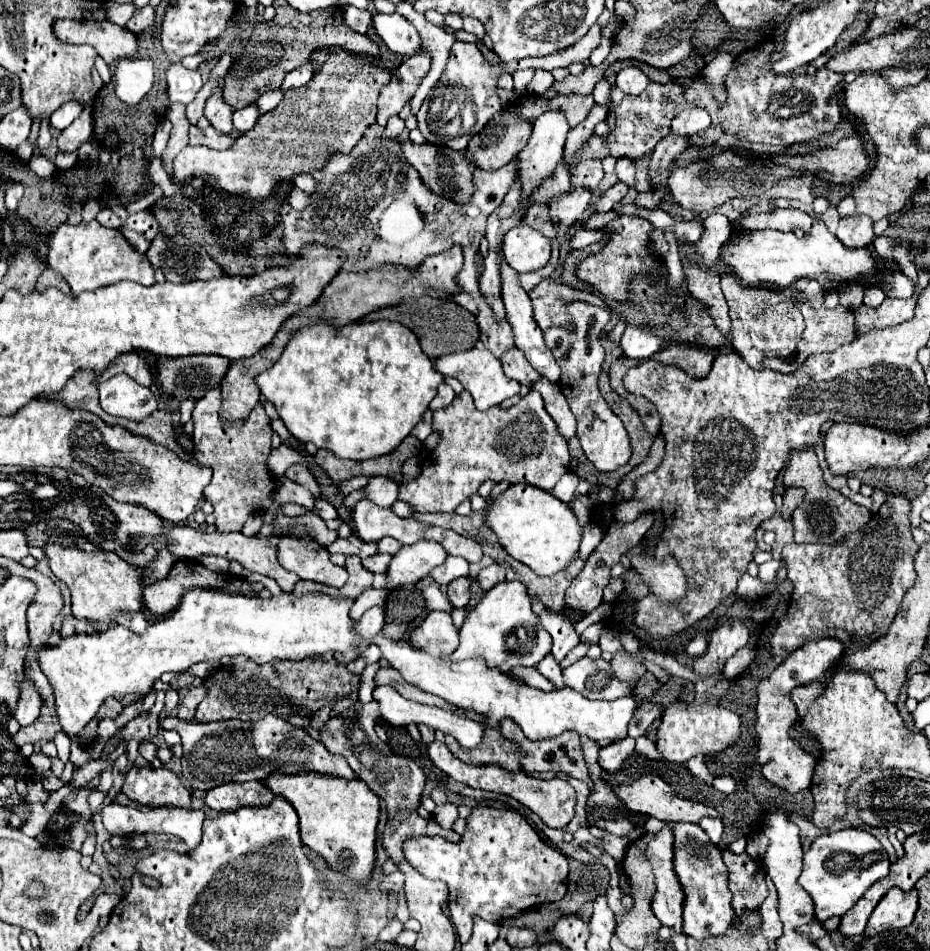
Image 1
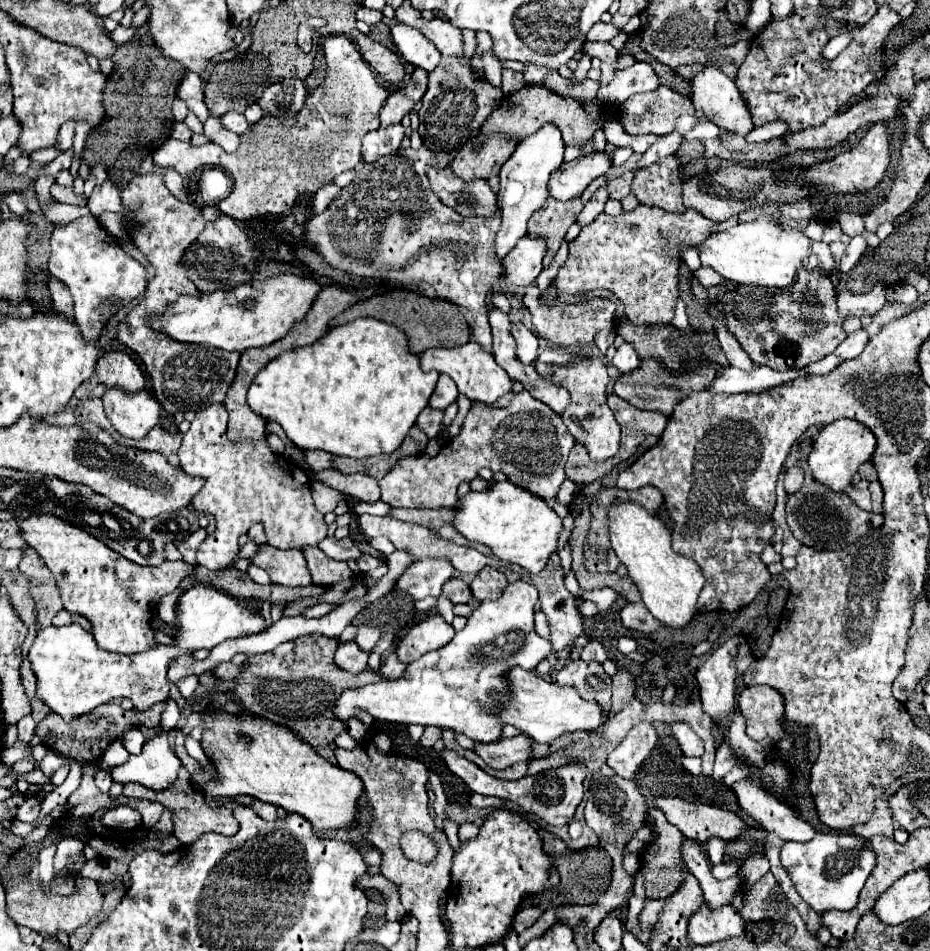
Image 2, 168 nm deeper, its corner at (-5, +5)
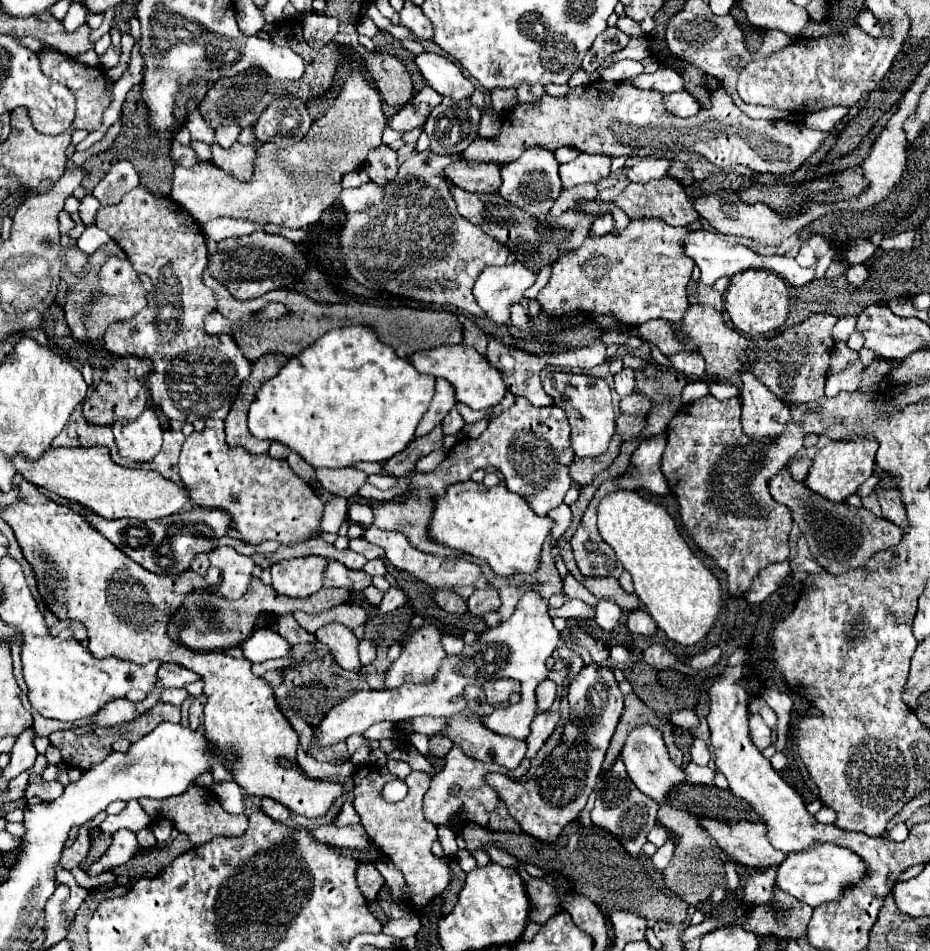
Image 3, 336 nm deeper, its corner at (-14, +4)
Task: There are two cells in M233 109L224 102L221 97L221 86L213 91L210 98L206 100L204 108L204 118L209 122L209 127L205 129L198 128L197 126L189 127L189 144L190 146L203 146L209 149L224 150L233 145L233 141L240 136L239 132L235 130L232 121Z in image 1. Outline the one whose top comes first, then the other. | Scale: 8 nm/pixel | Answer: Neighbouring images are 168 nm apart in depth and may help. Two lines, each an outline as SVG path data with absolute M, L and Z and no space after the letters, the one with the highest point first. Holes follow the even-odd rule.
M219 86L206 100L203 117L209 122L209 126L216 129L216 132L227 136L235 130L232 115L233 109L224 102L224 98L221 97L221 86Z
M197 126L189 127L189 144L190 146L203 146L209 149L224 150L233 145L233 141L239 137L237 130L233 130L230 135L216 132L212 126L205 129Z

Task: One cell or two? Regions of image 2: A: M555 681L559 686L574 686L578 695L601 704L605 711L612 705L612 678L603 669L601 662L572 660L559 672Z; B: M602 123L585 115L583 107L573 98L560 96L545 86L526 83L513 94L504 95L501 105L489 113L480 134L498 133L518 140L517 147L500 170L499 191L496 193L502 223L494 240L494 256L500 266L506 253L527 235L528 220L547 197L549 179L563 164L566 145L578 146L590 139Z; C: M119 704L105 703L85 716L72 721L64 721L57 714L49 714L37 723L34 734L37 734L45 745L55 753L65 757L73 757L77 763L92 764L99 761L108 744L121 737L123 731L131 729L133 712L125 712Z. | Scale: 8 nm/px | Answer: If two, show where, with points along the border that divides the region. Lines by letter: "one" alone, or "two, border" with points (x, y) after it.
A: one
B: two, border (518, 141), (530, 135), (543, 123), (551, 122), (559, 129), (565, 145)
C: one

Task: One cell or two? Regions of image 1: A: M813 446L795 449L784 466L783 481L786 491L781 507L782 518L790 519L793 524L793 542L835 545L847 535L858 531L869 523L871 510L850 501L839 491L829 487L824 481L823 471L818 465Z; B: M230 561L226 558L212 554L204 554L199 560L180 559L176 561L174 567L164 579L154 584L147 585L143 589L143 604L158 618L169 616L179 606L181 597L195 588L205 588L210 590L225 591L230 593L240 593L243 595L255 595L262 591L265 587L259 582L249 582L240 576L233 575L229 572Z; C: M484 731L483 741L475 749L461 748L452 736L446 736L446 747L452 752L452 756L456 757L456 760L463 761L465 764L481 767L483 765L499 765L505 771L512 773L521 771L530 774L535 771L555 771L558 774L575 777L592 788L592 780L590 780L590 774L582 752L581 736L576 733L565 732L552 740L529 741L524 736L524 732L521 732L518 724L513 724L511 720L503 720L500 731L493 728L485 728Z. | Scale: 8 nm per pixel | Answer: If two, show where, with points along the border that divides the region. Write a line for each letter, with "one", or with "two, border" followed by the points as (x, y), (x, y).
A: two, border (785, 487), (789, 485), (800, 486), (804, 492), (803, 498), (791, 513), (790, 518)
B: two, border (198, 561), (212, 571), (228, 572)
C: two, border (500, 731), (505, 739), (516, 745), (519, 752), (517, 763), (521, 770)

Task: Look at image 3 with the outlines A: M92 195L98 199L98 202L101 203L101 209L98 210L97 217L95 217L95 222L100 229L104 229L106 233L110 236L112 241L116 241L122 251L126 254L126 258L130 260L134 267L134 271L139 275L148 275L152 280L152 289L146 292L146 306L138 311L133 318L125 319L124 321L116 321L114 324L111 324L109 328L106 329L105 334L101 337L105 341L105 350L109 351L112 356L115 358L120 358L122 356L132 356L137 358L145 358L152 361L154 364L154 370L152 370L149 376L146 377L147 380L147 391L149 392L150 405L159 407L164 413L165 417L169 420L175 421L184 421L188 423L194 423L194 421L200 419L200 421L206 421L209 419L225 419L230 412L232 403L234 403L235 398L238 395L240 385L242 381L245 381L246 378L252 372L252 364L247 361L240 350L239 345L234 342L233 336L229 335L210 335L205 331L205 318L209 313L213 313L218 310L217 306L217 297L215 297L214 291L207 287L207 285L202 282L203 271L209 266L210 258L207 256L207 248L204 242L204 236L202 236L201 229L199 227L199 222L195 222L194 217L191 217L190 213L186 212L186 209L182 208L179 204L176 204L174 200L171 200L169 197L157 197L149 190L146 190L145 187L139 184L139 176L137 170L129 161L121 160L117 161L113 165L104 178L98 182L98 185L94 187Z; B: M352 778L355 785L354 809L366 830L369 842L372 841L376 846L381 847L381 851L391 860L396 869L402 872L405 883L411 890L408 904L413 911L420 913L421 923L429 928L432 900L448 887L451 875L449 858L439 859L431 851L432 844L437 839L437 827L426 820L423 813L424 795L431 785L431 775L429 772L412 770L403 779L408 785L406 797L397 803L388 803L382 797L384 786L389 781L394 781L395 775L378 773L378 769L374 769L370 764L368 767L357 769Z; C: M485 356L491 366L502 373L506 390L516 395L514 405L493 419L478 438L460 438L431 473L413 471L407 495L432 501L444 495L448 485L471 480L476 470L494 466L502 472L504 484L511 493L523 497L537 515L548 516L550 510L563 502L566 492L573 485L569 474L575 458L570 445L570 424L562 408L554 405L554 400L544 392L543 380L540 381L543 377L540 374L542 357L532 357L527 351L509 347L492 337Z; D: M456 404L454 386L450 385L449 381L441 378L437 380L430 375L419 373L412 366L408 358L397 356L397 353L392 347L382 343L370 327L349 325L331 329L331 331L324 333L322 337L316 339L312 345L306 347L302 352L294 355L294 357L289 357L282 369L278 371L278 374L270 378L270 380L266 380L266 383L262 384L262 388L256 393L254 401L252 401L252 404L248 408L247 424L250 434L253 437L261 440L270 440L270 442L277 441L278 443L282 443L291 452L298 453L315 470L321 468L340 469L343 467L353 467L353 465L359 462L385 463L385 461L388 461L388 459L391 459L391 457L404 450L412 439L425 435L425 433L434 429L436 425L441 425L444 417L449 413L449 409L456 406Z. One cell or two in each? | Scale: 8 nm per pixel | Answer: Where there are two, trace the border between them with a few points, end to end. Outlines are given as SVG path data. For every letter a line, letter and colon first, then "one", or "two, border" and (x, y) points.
A: two, border (138, 183), (115, 204), (101, 206)
B: one
C: two, border (516, 398), (522, 395), (531, 404), (536, 406), (553, 405)
D: two, border (436, 379), (431, 401), (414, 429), (415, 436)

